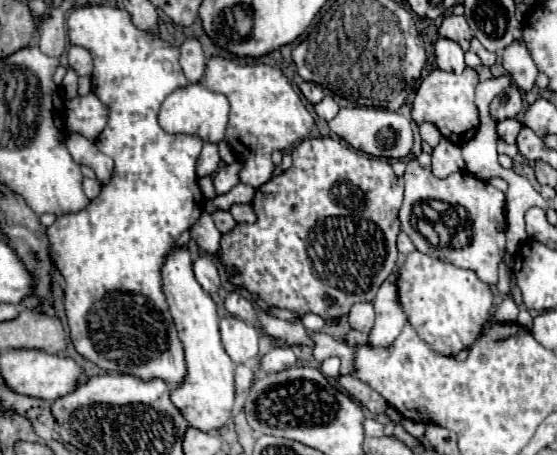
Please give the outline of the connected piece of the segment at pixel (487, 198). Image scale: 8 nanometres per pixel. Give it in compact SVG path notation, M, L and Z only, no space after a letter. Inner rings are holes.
M411 159L407 163L407 171L405 171L405 199L403 199L403 205L399 211L401 231L405 231L413 239L415 247L421 253L425 253L429 257L437 257L437 259L447 261L461 269L471 269L477 273L477 277L481 281L485 281L487 285L495 285L497 269L505 255L505 227L507 227L505 205L507 205L507 195L503 191L495 189L493 185L489 185L487 181L475 179L473 175L463 173L463 171L457 171L445 179L439 179L433 175L431 167L421 167L417 159ZM423 199L439 199L439 201L449 203L451 207L463 207L467 211L471 231L467 233L467 239L463 239L463 243L457 243L461 247L435 247L411 225L411 209L415 203L419 203Z

